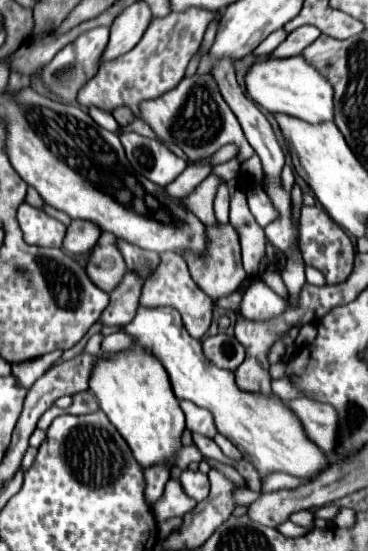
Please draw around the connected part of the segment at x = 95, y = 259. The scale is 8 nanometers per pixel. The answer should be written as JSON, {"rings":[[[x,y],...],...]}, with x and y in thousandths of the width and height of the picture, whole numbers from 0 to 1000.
{"rings":[[[277,421],[272,436],[261,439],[255,454],[234,472],[234,497],[239,505],[283,530],[304,530],[310,519],[326,515],[342,494],[337,468],[315,446],[315,428]]]}

